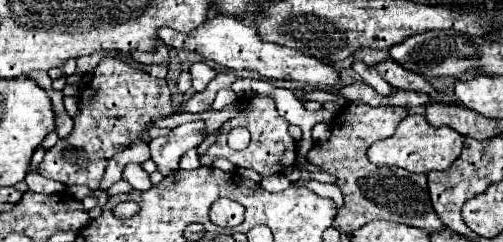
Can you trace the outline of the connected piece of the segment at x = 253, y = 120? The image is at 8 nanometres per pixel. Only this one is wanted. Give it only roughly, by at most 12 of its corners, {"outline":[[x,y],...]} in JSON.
{"outline":[[269,97],[249,99],[235,121],[247,127],[243,151],[227,147],[229,121],[199,157],[225,157],[263,179],[295,165],[289,121]]}

